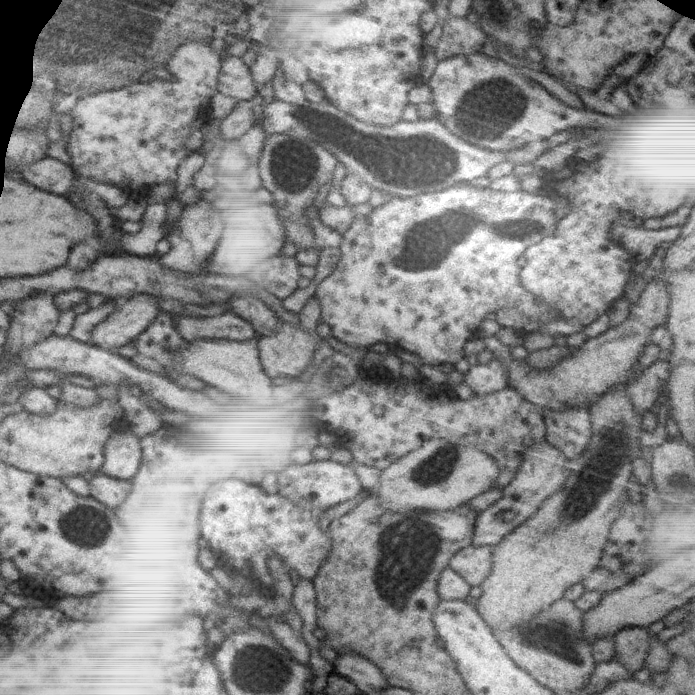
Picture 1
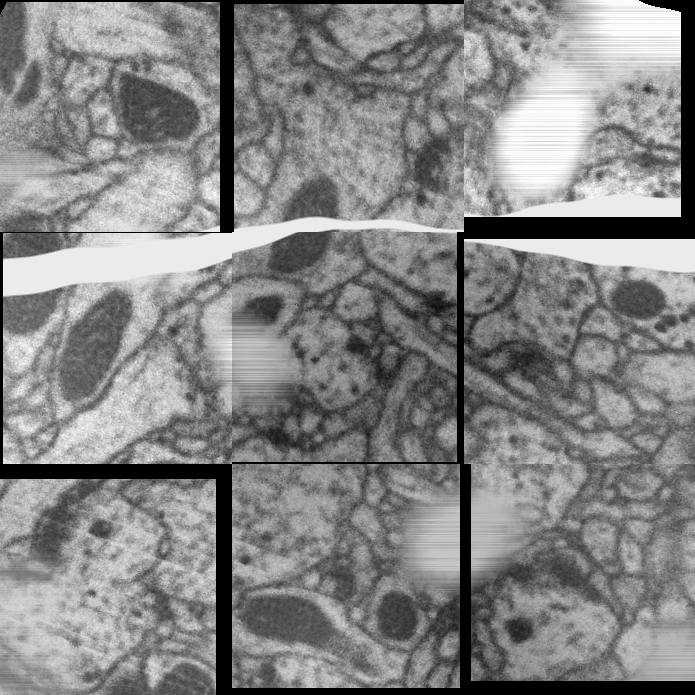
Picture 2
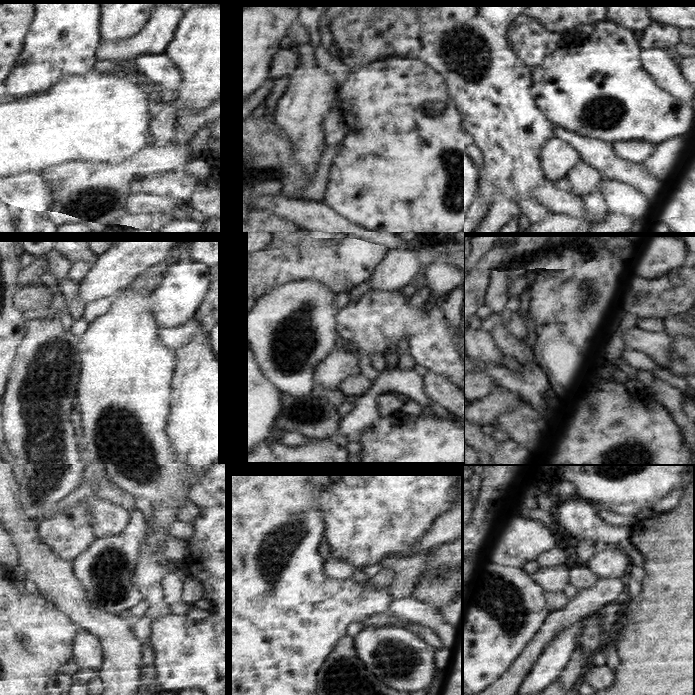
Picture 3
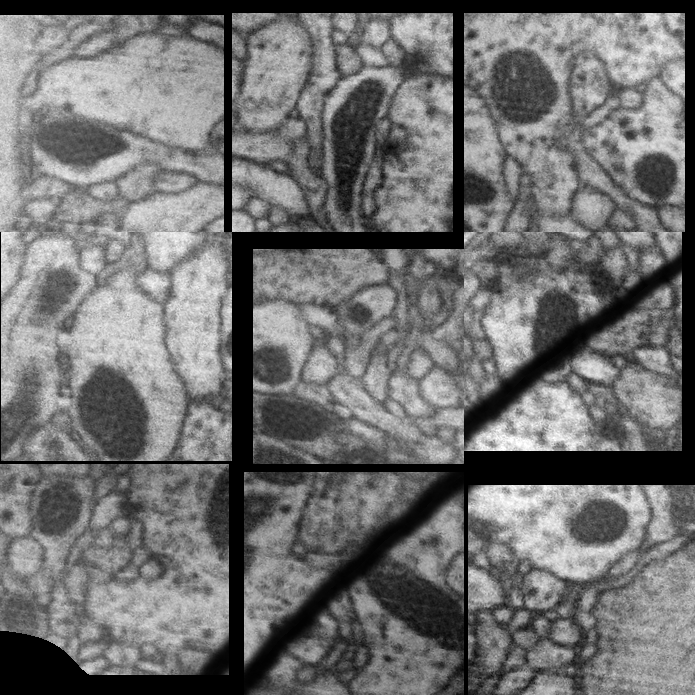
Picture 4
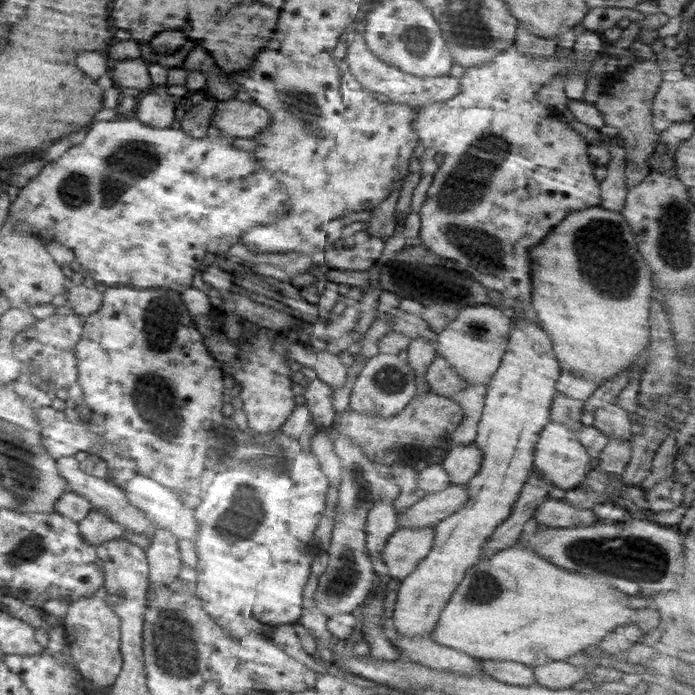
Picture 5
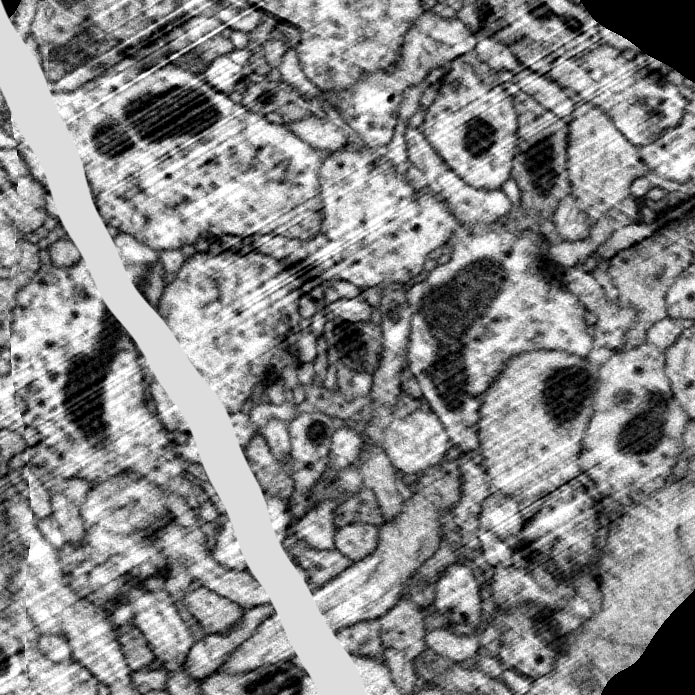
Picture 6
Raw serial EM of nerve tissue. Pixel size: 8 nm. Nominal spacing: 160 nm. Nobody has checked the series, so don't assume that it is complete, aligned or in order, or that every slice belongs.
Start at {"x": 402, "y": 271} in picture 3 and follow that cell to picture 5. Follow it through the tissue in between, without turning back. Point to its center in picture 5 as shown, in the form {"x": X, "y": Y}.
{"x": 385, "y": 383}

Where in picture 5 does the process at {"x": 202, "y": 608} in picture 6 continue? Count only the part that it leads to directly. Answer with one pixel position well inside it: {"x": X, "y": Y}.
{"x": 405, "y": 546}

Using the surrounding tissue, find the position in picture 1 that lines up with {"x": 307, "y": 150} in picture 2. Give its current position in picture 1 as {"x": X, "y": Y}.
{"x": 409, "y": 604}

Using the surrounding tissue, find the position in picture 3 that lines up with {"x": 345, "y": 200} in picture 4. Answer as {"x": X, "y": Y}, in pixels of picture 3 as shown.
{"x": 318, "y": 194}

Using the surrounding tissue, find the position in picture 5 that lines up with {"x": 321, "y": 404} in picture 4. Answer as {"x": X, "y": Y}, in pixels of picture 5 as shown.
{"x": 424, "y": 302}

